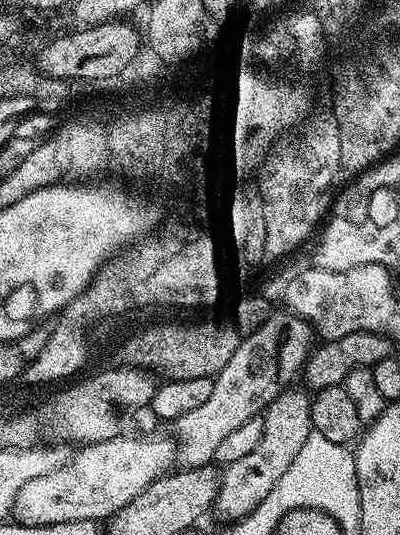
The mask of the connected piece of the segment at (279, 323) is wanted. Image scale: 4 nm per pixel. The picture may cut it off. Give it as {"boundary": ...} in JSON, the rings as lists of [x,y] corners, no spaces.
{"boundary":[[[291,311],[273,312],[272,316],[262,326],[258,327],[249,337],[244,338],[244,342],[230,355],[230,363],[222,367],[222,371],[214,378],[214,391],[210,394],[210,399],[202,403],[202,407],[197,407],[195,411],[189,411],[187,415],[182,415],[174,422],[174,440],[178,446],[178,461],[181,466],[195,467],[197,465],[207,465],[212,461],[214,450],[218,447],[218,442],[230,431],[235,431],[246,419],[254,419],[261,416],[268,404],[283,391],[293,384],[292,376],[299,374],[303,370],[304,362],[308,360],[314,348],[314,330],[308,322],[303,321]]]}

